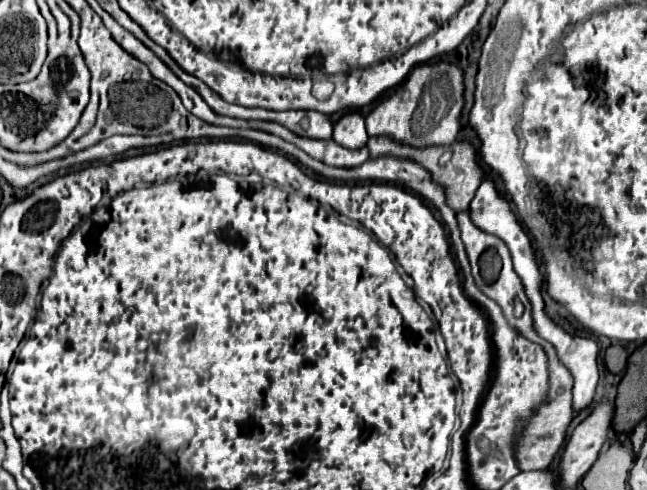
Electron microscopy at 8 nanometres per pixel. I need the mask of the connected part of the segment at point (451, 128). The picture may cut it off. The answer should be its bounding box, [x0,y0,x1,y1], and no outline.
[366,63,464,147]

